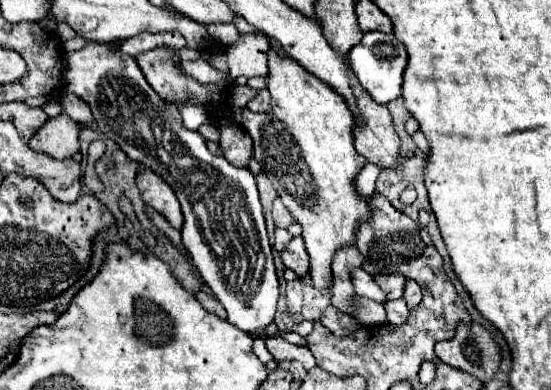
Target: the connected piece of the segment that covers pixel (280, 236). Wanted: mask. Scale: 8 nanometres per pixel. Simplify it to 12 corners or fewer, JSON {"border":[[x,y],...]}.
{"border":[[274,229],[274,249],[284,251],[292,235],[288,229]]}

